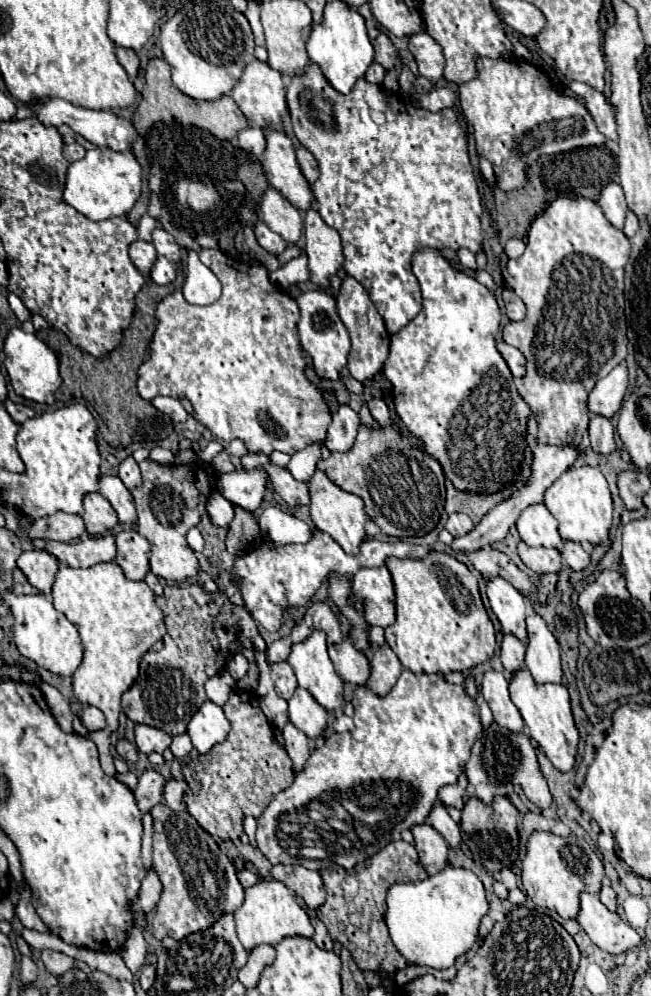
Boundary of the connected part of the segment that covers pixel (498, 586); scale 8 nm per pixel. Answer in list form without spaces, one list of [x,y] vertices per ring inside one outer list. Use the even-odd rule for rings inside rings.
[[[501,575],[493,579],[485,579],[487,597],[491,603],[493,613],[497,615],[505,633],[513,633],[519,639],[527,641],[525,633],[525,617],[527,617],[527,603],[523,595]]]

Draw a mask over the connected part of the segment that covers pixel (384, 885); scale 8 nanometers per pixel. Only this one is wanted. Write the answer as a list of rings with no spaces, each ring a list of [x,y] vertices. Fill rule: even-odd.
[[[393,841],[365,861],[361,877],[351,877],[337,865],[321,869],[321,877],[327,889],[327,901],[317,909],[317,917],[327,925],[333,941],[339,937],[363,971],[369,969],[375,973],[393,975],[395,971],[405,969],[409,961],[393,947],[385,927],[385,895],[395,883],[421,881],[429,877],[417,861],[415,847],[405,841]]]

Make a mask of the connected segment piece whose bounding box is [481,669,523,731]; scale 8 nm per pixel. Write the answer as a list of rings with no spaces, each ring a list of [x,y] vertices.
[[[489,669],[489,671],[485,671],[483,681],[481,681],[481,693],[483,693],[485,701],[489,703],[493,715],[495,715],[495,723],[497,725],[507,727],[511,731],[523,731],[521,713],[511,703],[507,685],[509,683],[507,683],[503,673]]]

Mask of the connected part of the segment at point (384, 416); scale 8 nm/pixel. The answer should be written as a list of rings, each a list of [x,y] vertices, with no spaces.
[[[373,397],[367,405],[369,405],[369,411],[371,411],[373,419],[375,419],[379,425],[387,425],[387,423],[389,423],[389,419],[391,419],[389,407],[387,407],[387,403],[385,403],[381,397]]]

